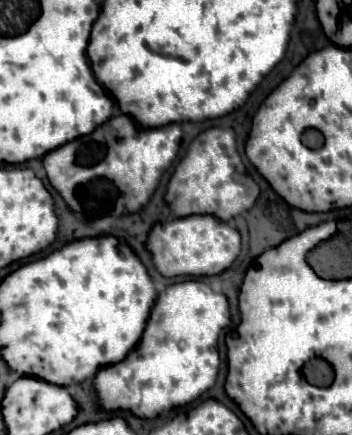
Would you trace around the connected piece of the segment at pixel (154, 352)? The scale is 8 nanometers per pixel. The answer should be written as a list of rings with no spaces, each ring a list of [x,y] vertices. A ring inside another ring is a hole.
[[[186,280],[186,282],[168,286],[158,296],[152,308],[152,314],[140,344],[122,362],[104,366],[104,370],[96,374],[94,388],[100,398],[100,404],[106,410],[130,410],[136,416],[154,418],[162,412],[168,412],[172,408],[178,408],[196,400],[202,392],[212,388],[216,382],[216,374],[220,366],[220,358],[216,354],[216,342],[218,342],[220,330],[226,328],[228,324],[230,324],[230,308],[224,294],[214,292],[208,284],[200,280]]]

